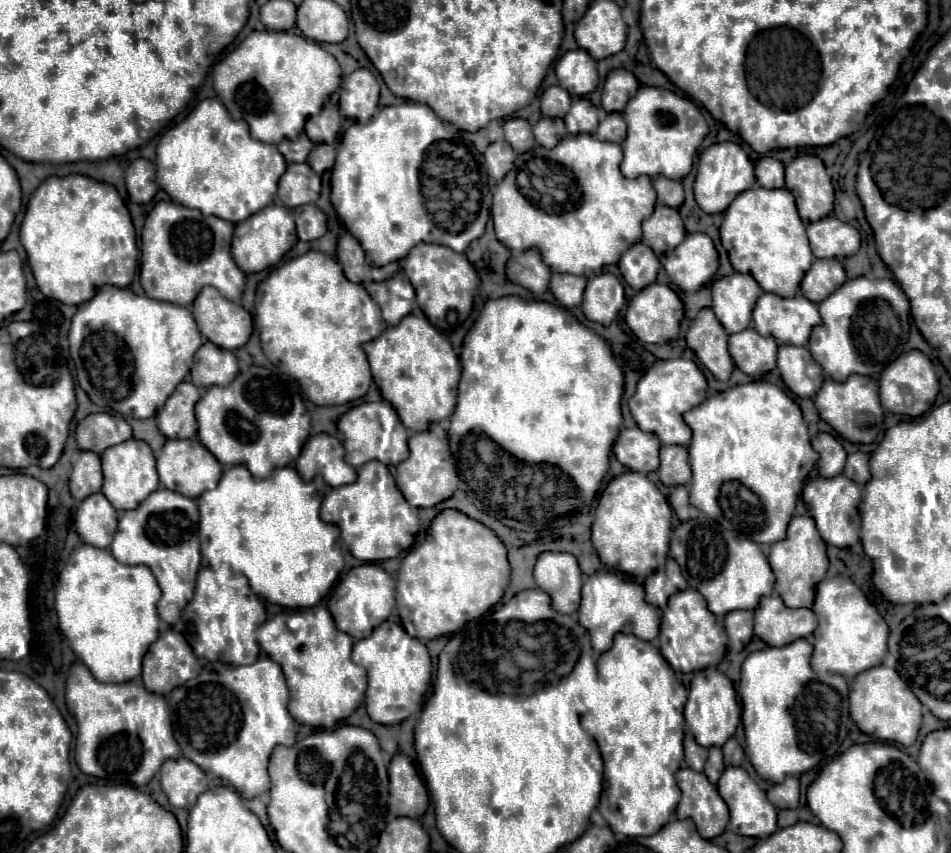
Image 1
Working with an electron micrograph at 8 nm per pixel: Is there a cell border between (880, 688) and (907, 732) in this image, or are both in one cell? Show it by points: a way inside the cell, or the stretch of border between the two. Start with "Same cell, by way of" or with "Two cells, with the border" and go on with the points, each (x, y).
Same cell, by way of (911, 729)

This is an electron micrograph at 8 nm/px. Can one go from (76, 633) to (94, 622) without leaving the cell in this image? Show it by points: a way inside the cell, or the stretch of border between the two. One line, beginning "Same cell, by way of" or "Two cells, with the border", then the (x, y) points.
Same cell, by way of (84, 626)

